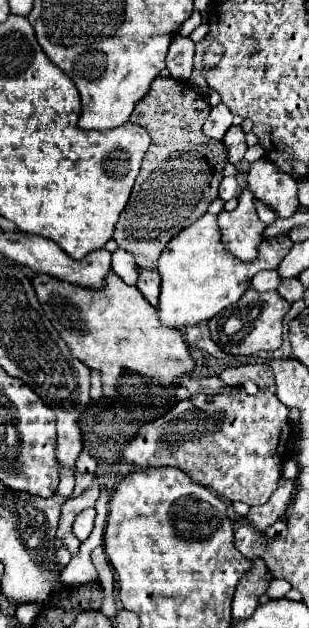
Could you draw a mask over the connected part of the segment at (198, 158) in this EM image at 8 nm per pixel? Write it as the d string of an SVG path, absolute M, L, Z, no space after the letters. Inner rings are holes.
M166 76L152 82L148 96L136 104L130 116L130 122L142 124L150 132L152 142L142 160L130 200L116 224L114 240L134 256L140 268L156 268L168 240L198 220L218 196L228 152L222 142L204 136L202 124L208 114L210 104L202 92L190 82Z

